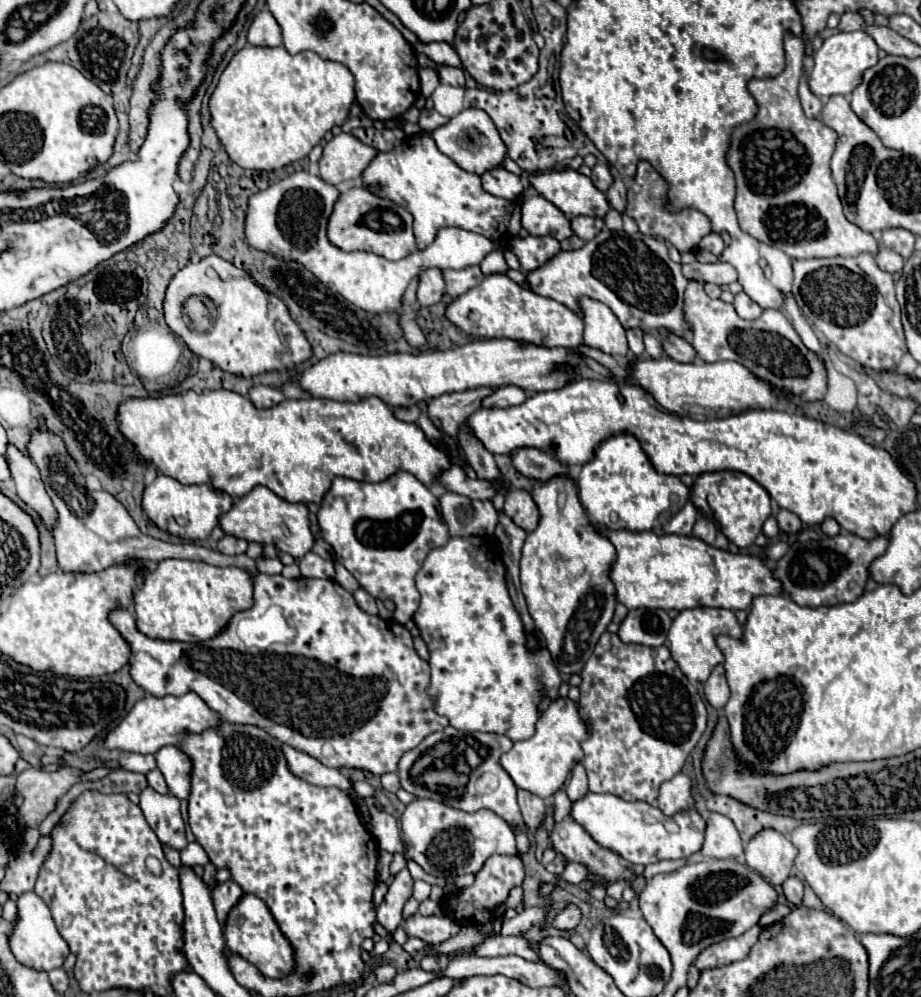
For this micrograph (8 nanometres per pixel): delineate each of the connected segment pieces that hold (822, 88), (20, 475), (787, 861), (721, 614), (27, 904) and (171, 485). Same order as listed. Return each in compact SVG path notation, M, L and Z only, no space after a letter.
M850 31L850 33L834 33L832 37L824 39L822 47L814 53L814 65L810 71L810 89L818 97L830 95L850 95L858 85L862 73L878 63L878 45L866 31Z
M12 443L6 445L6 463L10 467L10 475L12 475L18 497L28 507L32 507L48 527L52 527L54 525L54 507L50 507L50 497L46 495L44 483L38 475L38 467L32 463L32 459L28 455L24 455Z
M776 829L758 831L744 849L746 865L758 871L774 887L782 885L792 871L796 847L792 841Z
M696 607L696 609L684 609L680 615L674 619L668 641L670 641L670 651L676 659L676 663L682 667L684 675L690 681L700 681L704 683L712 669L724 661L724 655L720 647L716 645L718 635L728 635L734 639L742 639L742 627L736 621L734 613L728 609L712 609L712 607Z
M22 893L16 899L16 921L12 923L12 935L10 935L10 951L14 957L36 971L50 971L56 967L62 967L64 959L68 957L70 949L68 943L60 937L56 923L50 915L50 909L42 899L38 899L36 893Z
M158 475L154 483L150 483L144 491L144 501L142 507L146 515L156 523L160 529L178 535L182 539L208 539L212 529L218 525L220 515L229 511L234 504L234 500L226 493L220 493L212 489L210 485L182 485L180 481L168 477L168 475Z

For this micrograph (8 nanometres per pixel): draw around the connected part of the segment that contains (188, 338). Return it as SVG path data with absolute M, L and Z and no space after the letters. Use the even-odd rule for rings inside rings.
M208 255L198 263L188 263L174 275L166 291L164 315L168 327L184 339L194 355L206 357L218 369L246 379L258 373L294 369L298 363L312 357L312 345L290 317L290 311L286 313L286 305L274 295L270 299L270 295L244 269L238 269L216 255ZM192 295L206 295L214 301L218 315L210 331L192 331L184 323L184 303Z

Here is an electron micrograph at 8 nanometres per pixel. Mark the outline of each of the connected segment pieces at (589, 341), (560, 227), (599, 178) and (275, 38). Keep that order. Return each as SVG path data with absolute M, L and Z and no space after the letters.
M580 297L578 305L582 311L584 323L586 323L584 343L588 347L600 349L602 353L608 353L608 355L628 355L630 353L624 327L620 325L618 317L612 313L610 307L590 297Z
M542 195L524 197L522 227L530 235L554 235L558 241L572 235L568 217Z
M598 163L598 165L592 167L592 177L590 179L600 191L606 191L606 187L610 187L610 183L612 183L612 173L610 173L608 165Z
M260 11L252 25L248 27L246 39L250 45L262 45L262 47L276 47L282 45L282 33L276 23L276 19L270 15L270 11Z

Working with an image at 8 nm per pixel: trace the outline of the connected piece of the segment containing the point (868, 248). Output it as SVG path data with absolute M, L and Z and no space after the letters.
M786 35L786 69L772 79L752 79L748 91L758 103L758 119L738 125L732 133L728 163L736 175L736 213L742 231L754 235L758 241L776 247L792 259L810 257L856 257L860 253L878 253L878 239L862 231L844 215L836 183L830 173L830 157L836 149L836 131L818 119L808 119L798 99L798 81L804 73L804 43L800 37Z

